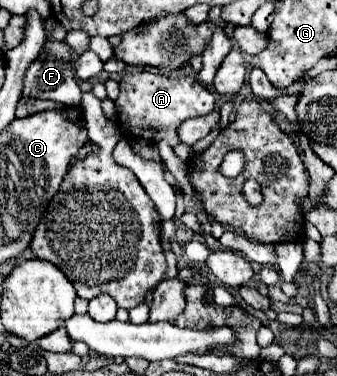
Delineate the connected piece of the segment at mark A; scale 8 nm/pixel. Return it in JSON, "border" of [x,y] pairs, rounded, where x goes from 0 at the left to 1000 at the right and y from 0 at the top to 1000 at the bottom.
{"border":[[[647,69],[629,106],[617,112],[617,122],[605,133],[605,176],[588,197],[540,202],[540,207],[463,197],[445,186],[368,197],[368,207],[356,213],[356,255],[344,266],[350,319],[362,319],[362,330],[386,335],[392,362],[409,362],[421,372],[451,372],[451,378],[487,372],[504,388],[528,388],[534,383],[528,340],[540,335],[540,324],[558,314],[611,309],[635,293],[635,277],[641,277],[641,255],[629,239],[635,202],[641,202],[641,186],[653,181],[659,160],[682,138],[682,128],[688,128],[682,106],[671,101],[665,80]]]}

